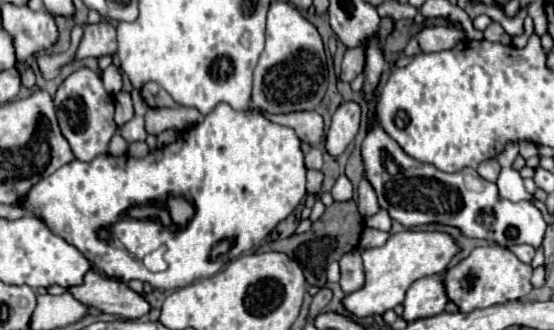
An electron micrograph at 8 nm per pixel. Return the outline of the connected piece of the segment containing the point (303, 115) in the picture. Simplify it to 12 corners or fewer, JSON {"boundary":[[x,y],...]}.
{"boundary":[[318,112],[268,114],[274,124],[292,128],[310,146],[320,142],[324,122]]}

